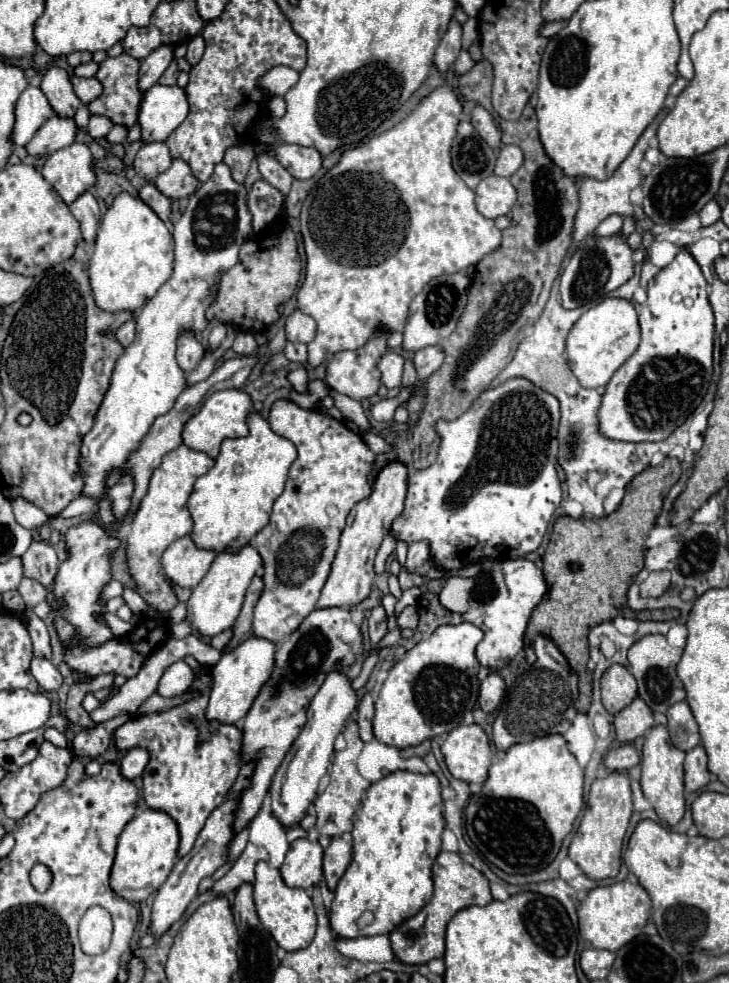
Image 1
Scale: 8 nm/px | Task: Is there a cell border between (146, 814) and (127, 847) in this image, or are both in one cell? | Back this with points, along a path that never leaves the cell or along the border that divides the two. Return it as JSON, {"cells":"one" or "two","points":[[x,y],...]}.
{"cells":"one","points":[[136,831]]}

